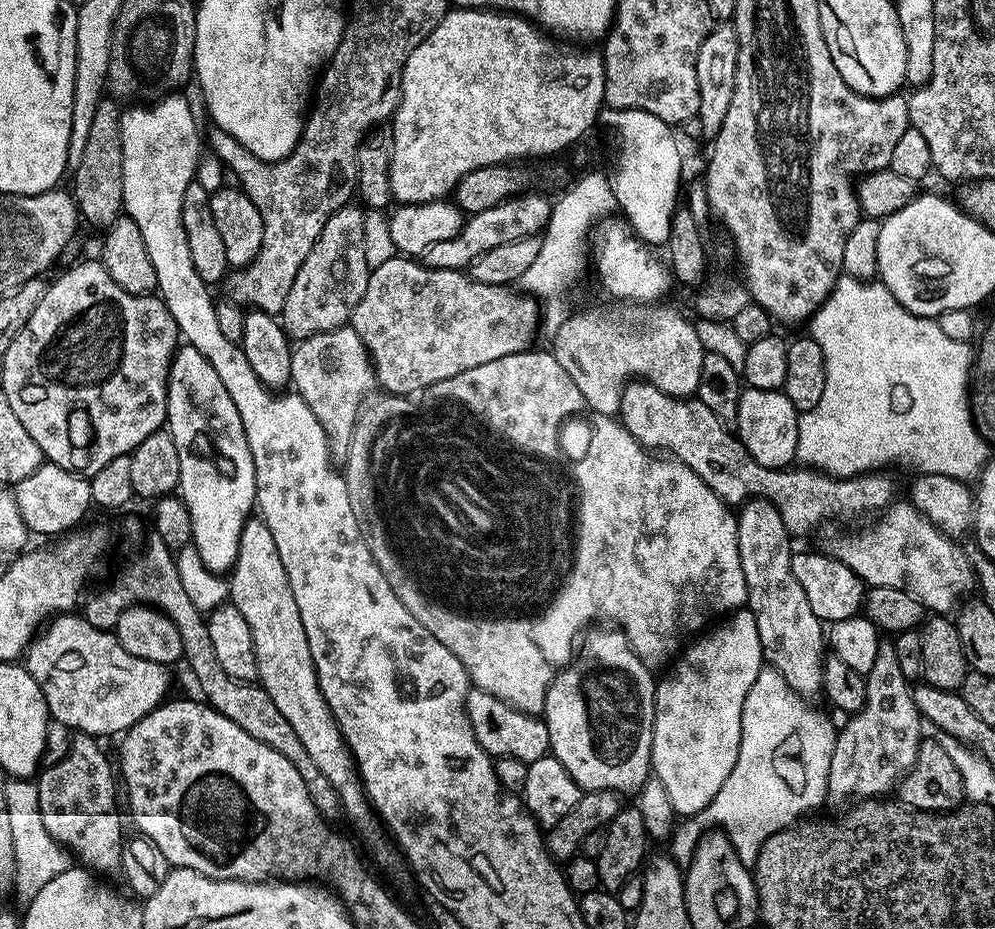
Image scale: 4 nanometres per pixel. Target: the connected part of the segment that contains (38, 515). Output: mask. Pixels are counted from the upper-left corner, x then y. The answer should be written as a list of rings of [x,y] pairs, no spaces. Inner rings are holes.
[[[47,462],[41,464],[38,470],[34,470],[30,478],[22,478],[22,482],[15,485],[14,491],[18,510],[26,522],[29,533],[35,535],[37,532],[40,536],[59,537],[72,530],[67,528],[74,527],[87,514],[88,508],[93,507],[90,486],[83,475],[68,472],[56,464]]]

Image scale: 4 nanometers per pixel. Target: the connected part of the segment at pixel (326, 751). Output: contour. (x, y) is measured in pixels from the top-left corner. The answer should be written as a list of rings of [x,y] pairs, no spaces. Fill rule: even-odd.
[[[250,518],[242,526],[236,562],[230,569],[230,603],[242,613],[242,618],[246,618],[246,626],[250,626],[250,634],[254,634],[256,674],[260,687],[266,690],[266,694],[270,694],[270,699],[285,716],[286,722],[294,726],[294,734],[298,734],[302,746],[306,746],[306,754],[314,758],[314,766],[318,766],[318,770],[322,770],[326,778],[330,778],[330,786],[334,786],[334,790],[340,796],[343,815],[345,817],[348,815],[349,822],[356,827],[357,834],[364,839],[364,844],[372,851],[373,858],[384,868],[394,867],[396,856],[398,860],[397,849],[364,792],[360,773],[352,763],[352,752],[348,749],[348,743],[342,738],[334,714],[322,694],[314,658],[310,654],[310,642],[306,642],[302,614],[298,614],[298,605],[294,603],[294,590],[290,590],[290,578],[286,578],[286,566],[282,566],[282,558],[278,558],[278,546],[274,546],[270,526],[266,526],[266,522],[259,518]]]

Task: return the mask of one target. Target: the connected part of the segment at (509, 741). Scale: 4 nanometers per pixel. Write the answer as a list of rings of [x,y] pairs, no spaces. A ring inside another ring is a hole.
[[[475,686],[469,687],[464,705],[470,726],[474,730],[474,738],[478,738],[482,750],[486,750],[489,756],[518,758],[523,764],[529,765],[538,758],[549,755],[550,734],[540,716],[531,716],[522,710],[511,708],[506,702],[494,698],[494,694],[486,694],[486,690]]]

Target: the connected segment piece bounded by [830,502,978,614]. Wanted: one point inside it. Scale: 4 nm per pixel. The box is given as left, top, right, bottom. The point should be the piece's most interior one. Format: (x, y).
(904, 550)

